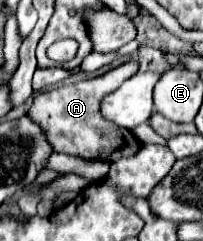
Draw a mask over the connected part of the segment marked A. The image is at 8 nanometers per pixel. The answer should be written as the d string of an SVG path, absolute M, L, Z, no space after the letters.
M126 62L106 72L104 76L98 76L92 80L82 80L70 86L58 86L46 92L34 92L34 100L26 116L44 130L44 136L48 138L48 144L52 146L54 152L84 156L94 160L112 160L122 146L126 146L124 148L126 152L132 152L132 148L128 150L128 146L136 146L134 136L128 130L120 130L116 124L100 116L100 100L102 96L116 90L136 70L138 70L136 62Z

